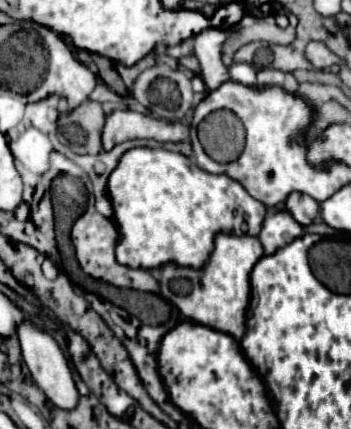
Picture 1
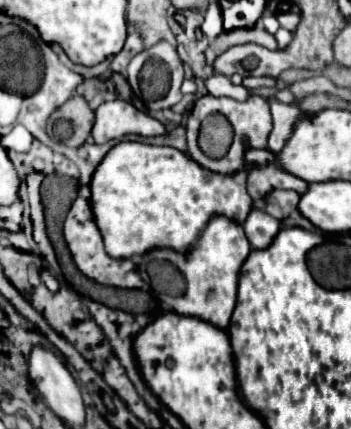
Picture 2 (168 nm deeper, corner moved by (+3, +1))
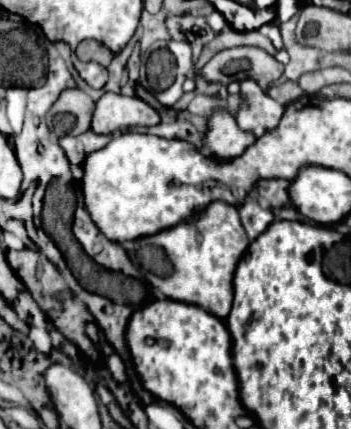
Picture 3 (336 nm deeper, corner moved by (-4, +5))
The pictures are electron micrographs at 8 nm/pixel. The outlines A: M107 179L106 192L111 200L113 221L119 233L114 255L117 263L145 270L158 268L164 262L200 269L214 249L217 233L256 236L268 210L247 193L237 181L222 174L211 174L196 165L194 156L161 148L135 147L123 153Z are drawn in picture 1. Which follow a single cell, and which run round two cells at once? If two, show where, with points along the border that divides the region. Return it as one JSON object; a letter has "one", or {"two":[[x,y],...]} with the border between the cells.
{"A":"one"}

